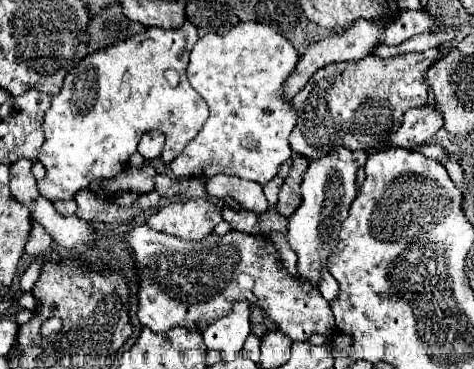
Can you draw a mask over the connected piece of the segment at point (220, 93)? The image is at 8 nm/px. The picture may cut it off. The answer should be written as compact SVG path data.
M238 23L226 35L208 33L190 51L188 79L210 107L210 117L198 135L170 163L176 177L232 175L250 181L270 181L278 165L292 157L288 135L296 123L292 105L282 95L282 83L298 63L288 39L262 23Z

